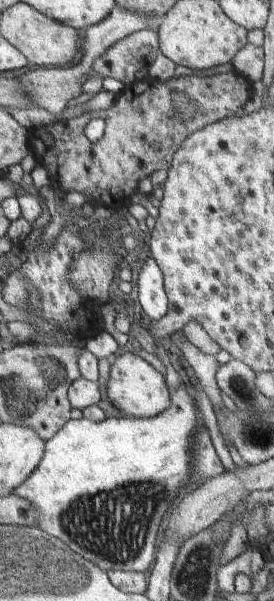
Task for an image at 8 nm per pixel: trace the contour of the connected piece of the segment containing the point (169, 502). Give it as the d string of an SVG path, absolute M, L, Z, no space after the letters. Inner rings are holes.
M186 380L180 382L177 388L171 388L171 394L173 397L173 404L170 405L170 409L156 417L110 417L104 421L97 422L90 418L71 419L68 425L54 437L47 441L47 450L42 459L38 469L34 472L34 475L16 489L16 494L20 497L26 497L30 499L38 511L40 511L40 528L44 531L48 531L50 535L62 539L64 543L68 543L70 548L80 555L83 555L91 562L97 563L105 569L107 572L112 570L124 570L124 571L137 571L140 573L147 573L148 575L157 564L157 555L160 548L160 542L162 541L162 533L167 523L168 515L172 511L172 507L179 501L180 497L188 492L192 491L192 483L195 479L196 469L194 469L194 442L196 441L196 435L200 433L202 427L204 427L203 421L200 416L200 409L198 409L198 403L194 396L190 395L190 391L186 389Z

